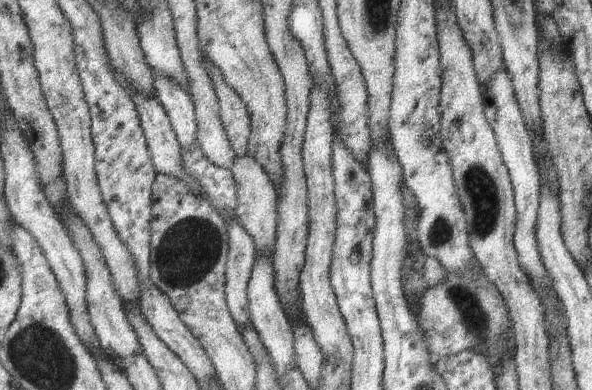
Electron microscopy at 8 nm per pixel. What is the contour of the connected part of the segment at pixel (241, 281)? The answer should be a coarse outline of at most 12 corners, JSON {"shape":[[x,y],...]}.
{"shape":[[238,218],[229,228],[229,310],[243,332],[253,326],[248,286],[257,245]]}

